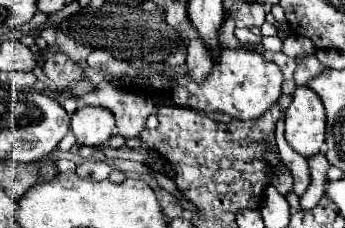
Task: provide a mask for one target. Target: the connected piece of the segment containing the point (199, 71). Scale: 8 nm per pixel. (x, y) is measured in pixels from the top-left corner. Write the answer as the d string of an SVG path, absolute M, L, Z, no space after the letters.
M200 38L190 40L190 56L186 56L186 74L194 78L194 82L204 82L204 78L212 70L212 60L210 60L210 50L204 46Z

